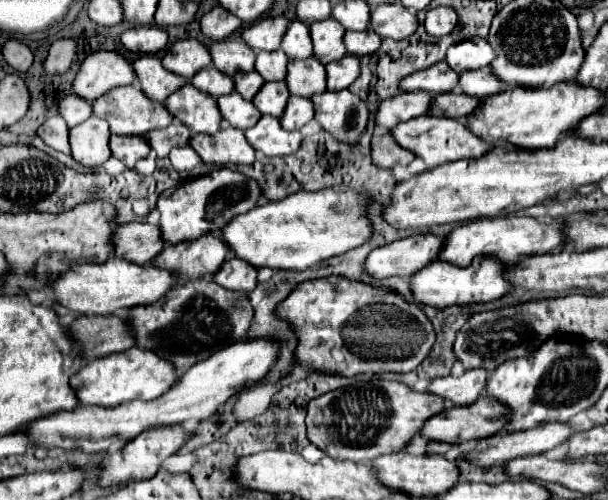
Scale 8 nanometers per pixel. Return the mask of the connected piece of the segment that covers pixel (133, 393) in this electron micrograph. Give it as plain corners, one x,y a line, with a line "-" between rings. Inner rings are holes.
127,349
123,353
113,353
107,357
99,357
95,361
89,361
79,373
71,377
71,387
75,389
81,405
101,405
101,407
115,407
123,401
143,399
151,401
155,397
161,397
175,385
179,375
175,373
175,367
169,361
163,361
161,357
155,357
149,349

